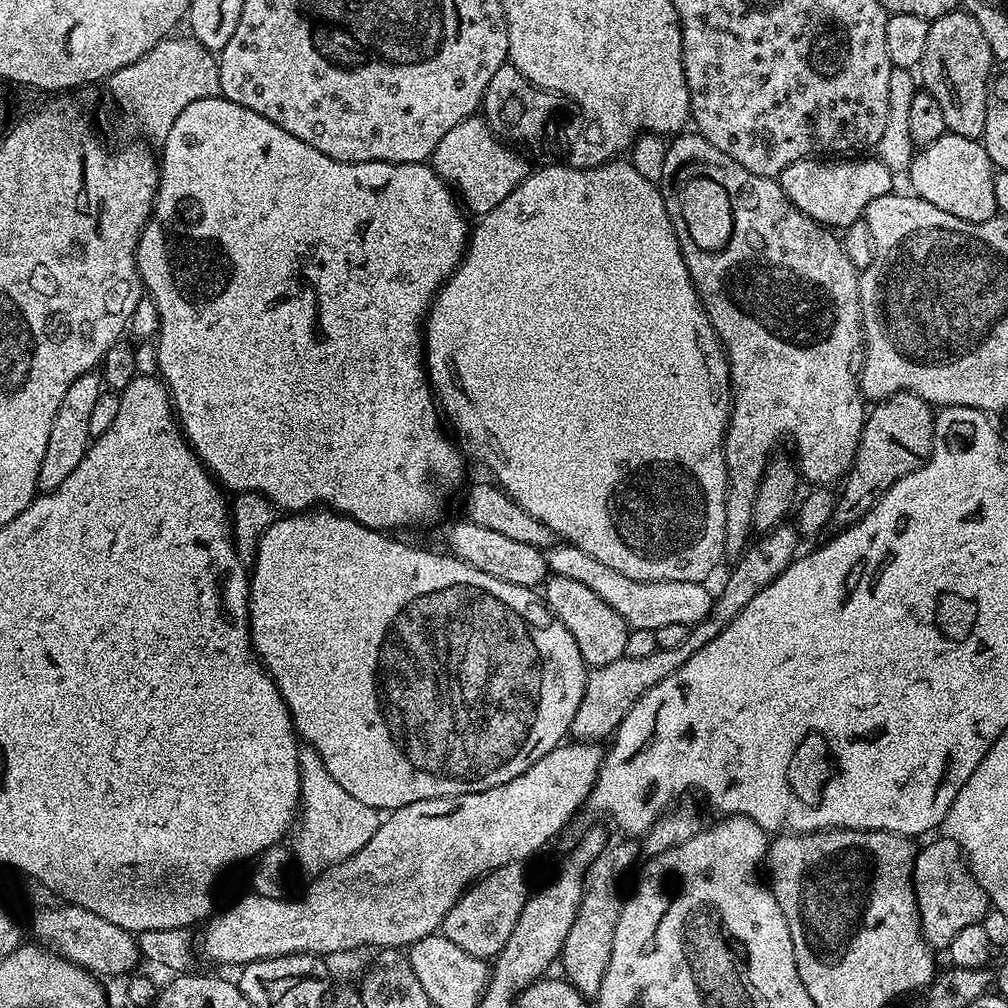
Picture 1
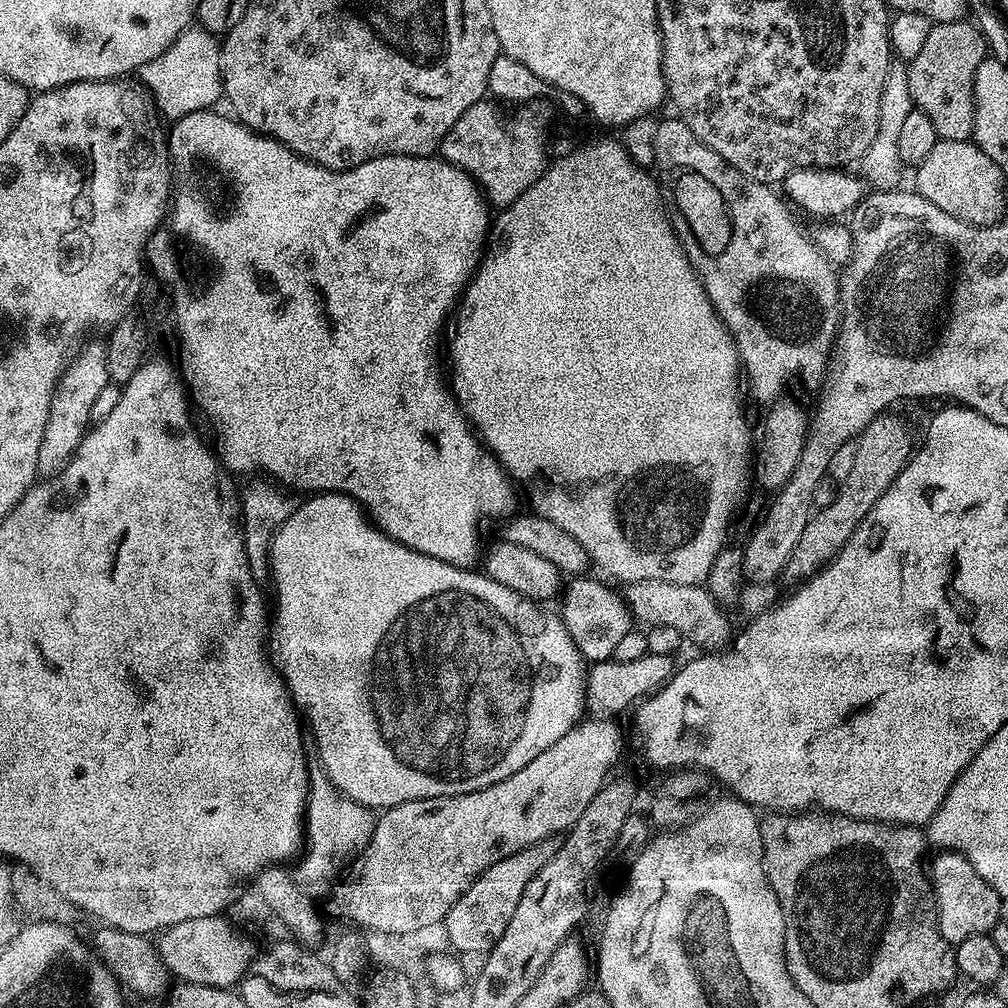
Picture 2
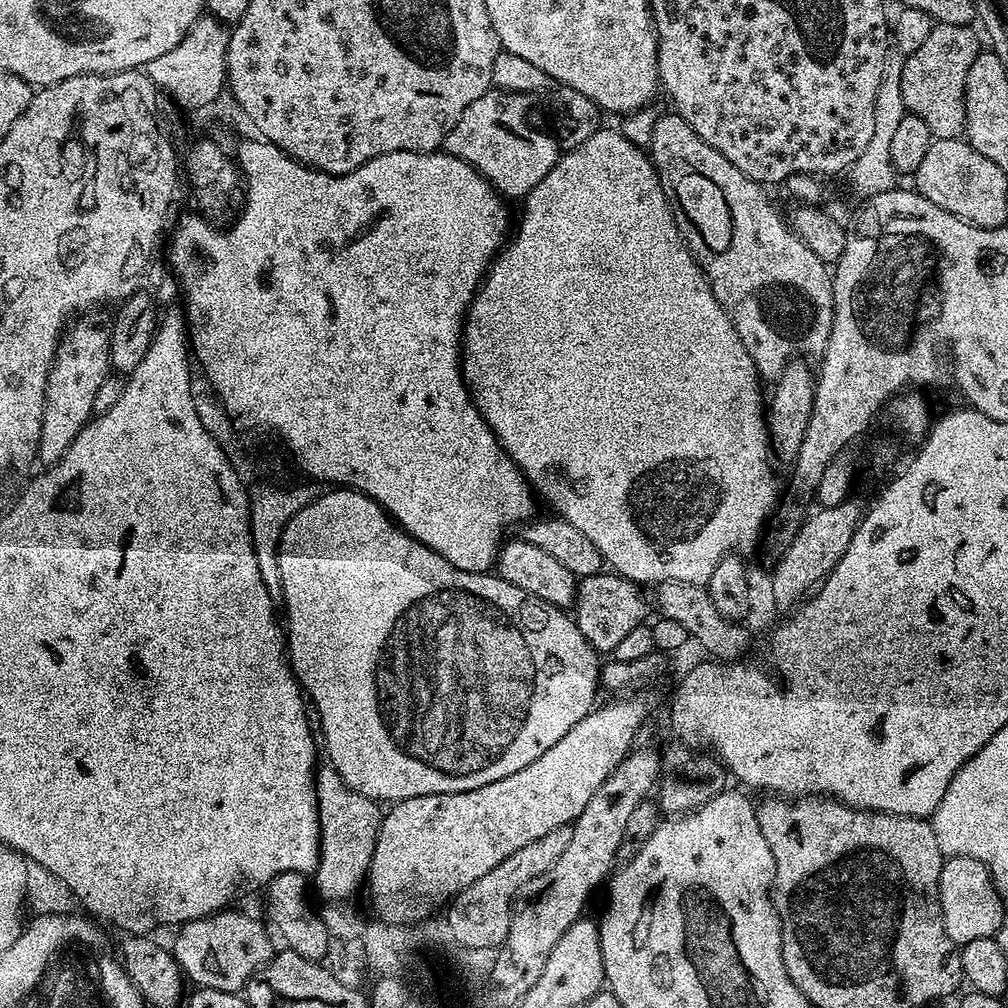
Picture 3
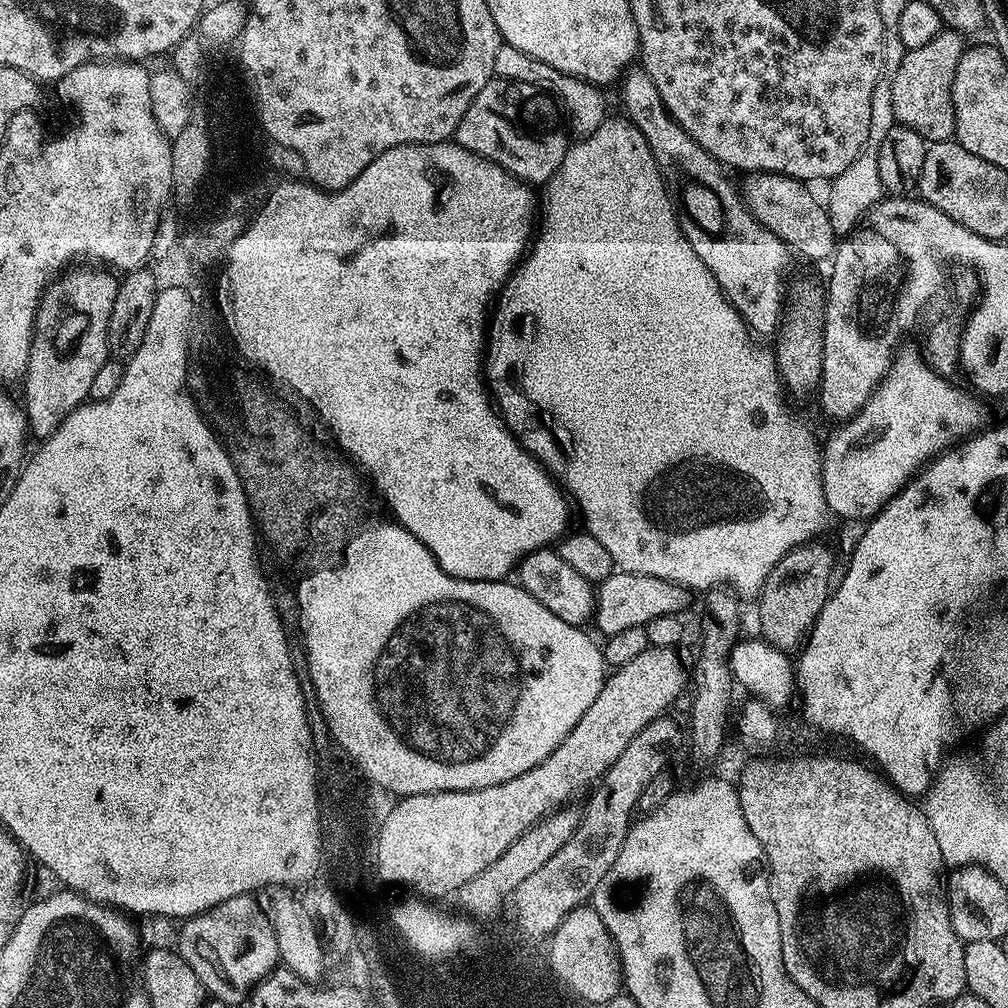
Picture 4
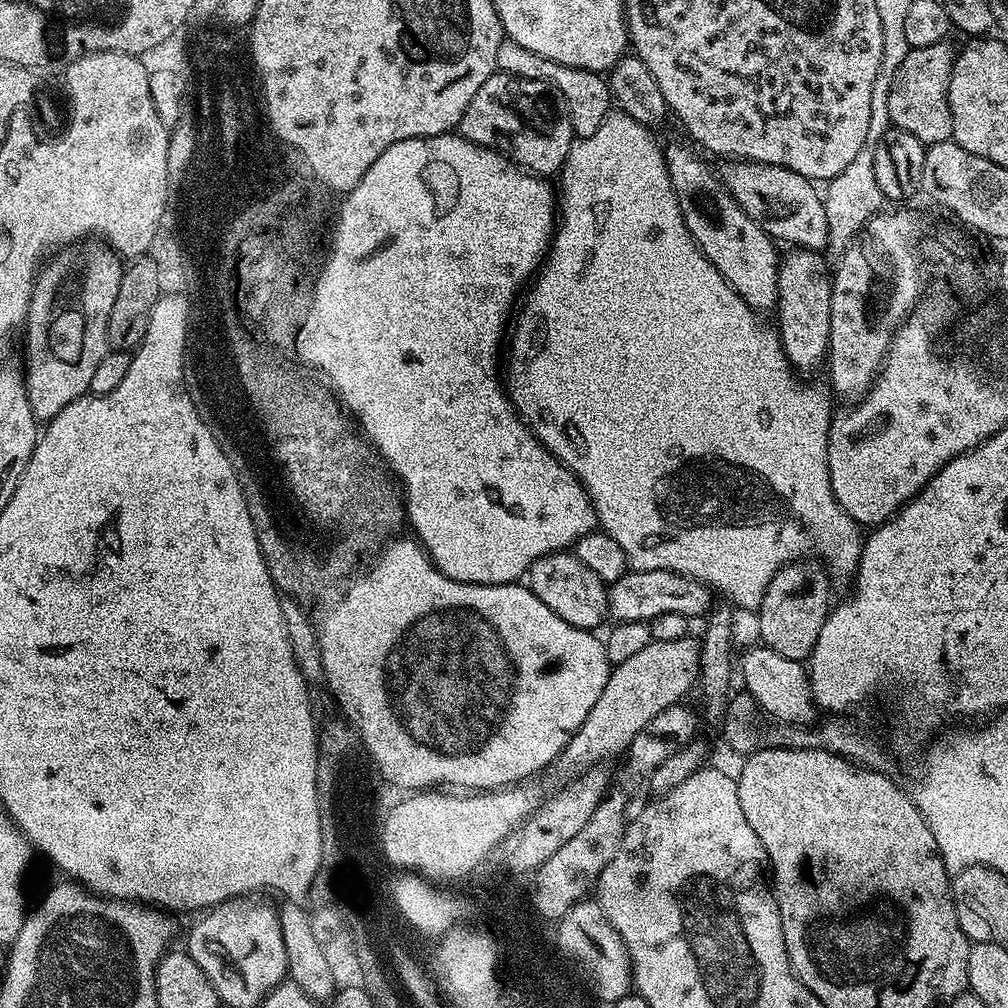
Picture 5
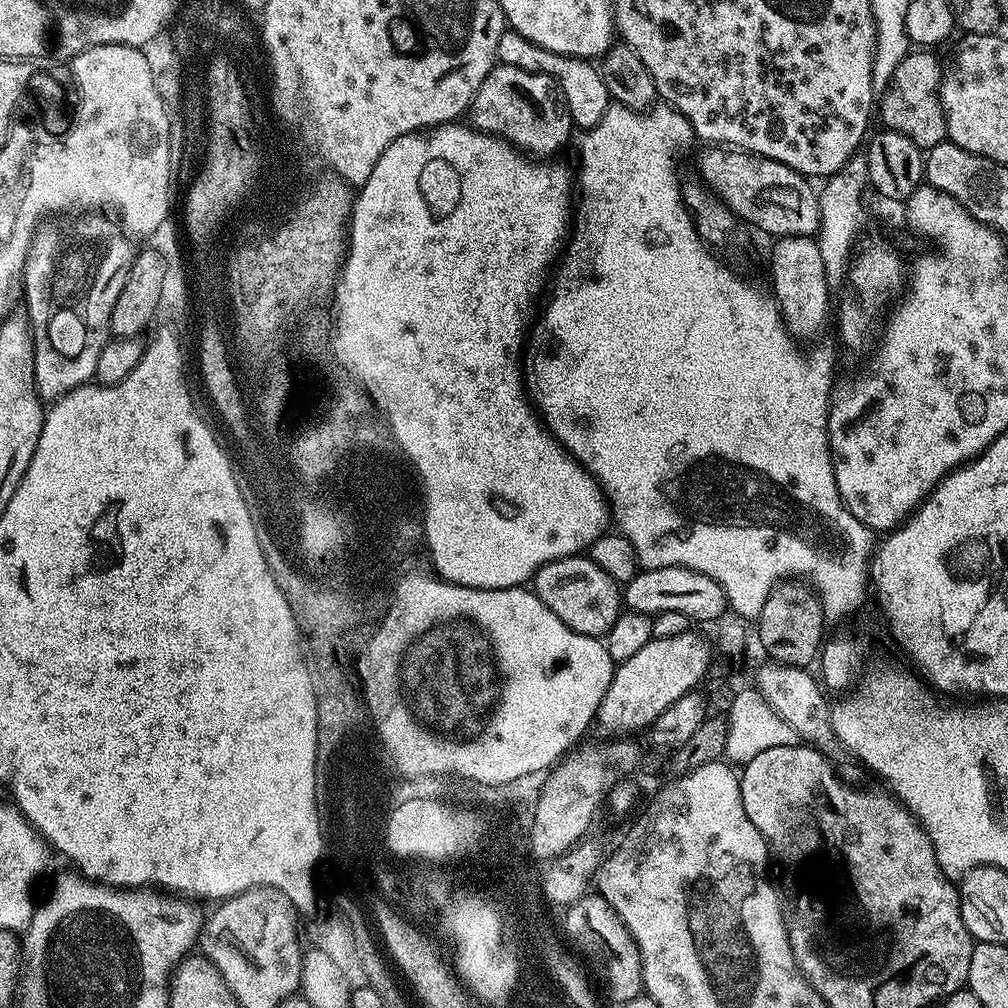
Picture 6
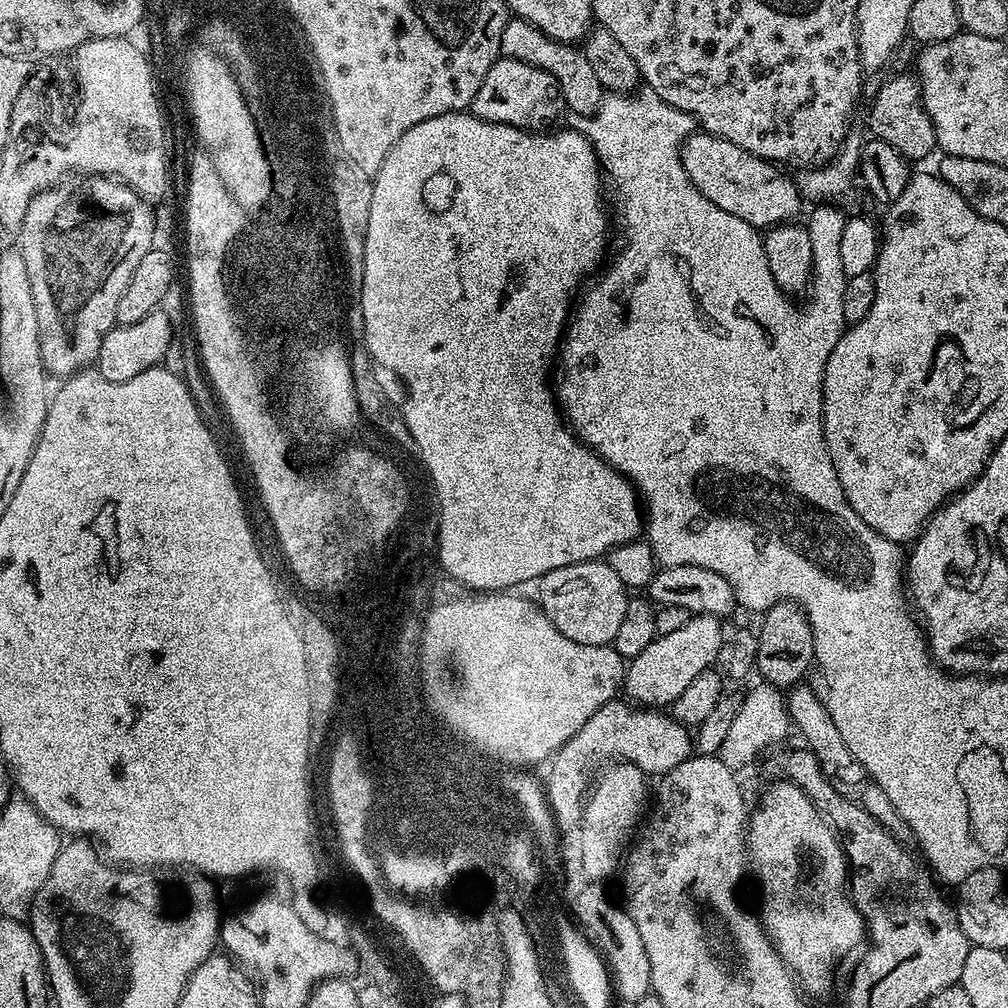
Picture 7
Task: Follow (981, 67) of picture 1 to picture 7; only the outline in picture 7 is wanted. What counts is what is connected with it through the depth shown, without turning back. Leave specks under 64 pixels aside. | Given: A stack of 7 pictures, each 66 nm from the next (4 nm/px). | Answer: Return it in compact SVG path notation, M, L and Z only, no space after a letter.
M915 75L887 77L870 100L870 106L868 128L871 135L901 152L905 160L915 162L937 151L934 126L926 114L924 103L920 101L920 82Z

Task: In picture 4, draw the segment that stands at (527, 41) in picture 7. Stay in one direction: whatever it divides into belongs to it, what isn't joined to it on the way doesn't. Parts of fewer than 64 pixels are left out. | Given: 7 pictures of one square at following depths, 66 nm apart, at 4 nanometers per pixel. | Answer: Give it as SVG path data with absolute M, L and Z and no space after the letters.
M501 42L494 54L494 73L501 80L530 82L530 86L538 86L555 97L566 112L568 107L569 114L573 116L572 124L576 127L577 137L583 138L594 130L598 130L598 126L602 126L609 115L608 104L600 93L603 91L597 85L588 84L585 80L579 80L570 74L562 74L562 70L554 70L554 66L546 66L546 62L538 62L538 58L530 58L530 54L522 54L518 46Z

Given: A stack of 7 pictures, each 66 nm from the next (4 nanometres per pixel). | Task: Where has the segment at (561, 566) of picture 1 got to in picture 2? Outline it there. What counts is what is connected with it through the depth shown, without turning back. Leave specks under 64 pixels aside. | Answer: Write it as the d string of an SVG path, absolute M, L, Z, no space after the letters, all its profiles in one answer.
M633 580L625 583L622 588L622 595L628 609L632 612L633 621L642 623L644 626L674 626L685 638L685 641L702 644L705 648L723 647L732 636L732 629L727 618L722 614L721 605L716 603L711 592L704 586L694 584L675 584L665 580Z

